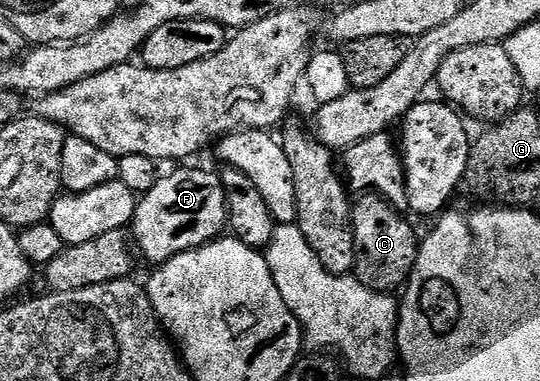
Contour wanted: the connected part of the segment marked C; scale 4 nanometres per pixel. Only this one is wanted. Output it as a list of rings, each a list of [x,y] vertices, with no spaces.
[[[363,194],[353,203],[352,221],[354,224],[354,269],[353,277],[370,290],[394,292],[394,289],[405,287],[410,280],[410,273],[418,259],[420,249],[420,234],[410,227],[407,215],[401,210],[393,210],[384,199],[376,194]]]

